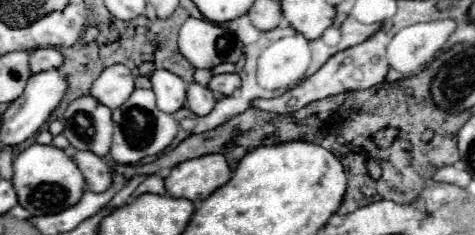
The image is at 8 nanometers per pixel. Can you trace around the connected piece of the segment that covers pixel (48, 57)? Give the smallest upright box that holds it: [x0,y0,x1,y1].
[30,47,64,73]

